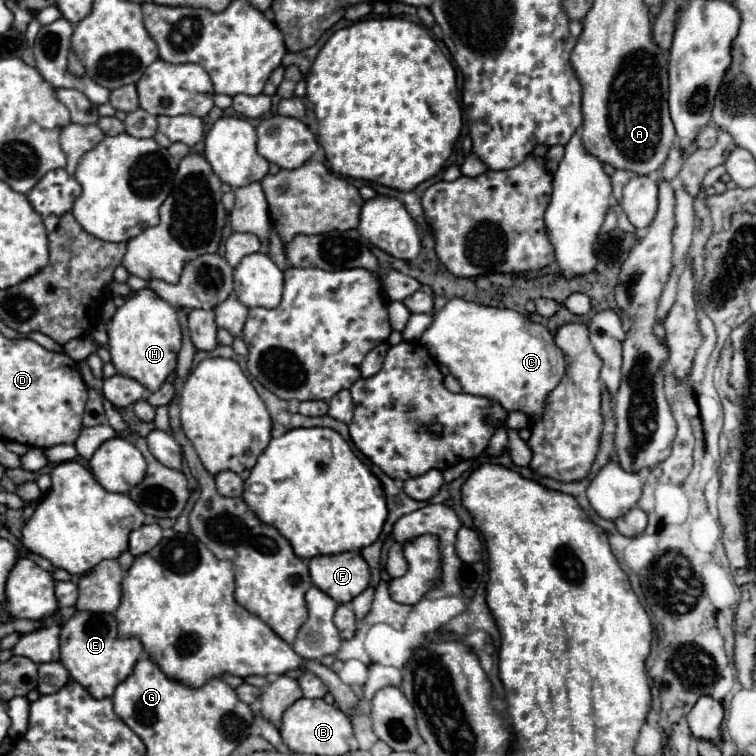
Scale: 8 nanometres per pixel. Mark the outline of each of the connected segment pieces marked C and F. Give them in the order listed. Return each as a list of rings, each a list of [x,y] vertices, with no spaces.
[[[451,299],[441,311],[433,311],[433,323],[423,333],[421,343],[427,347],[437,363],[449,367],[457,377],[463,391],[477,397],[487,397],[499,403],[507,413],[521,411],[529,419],[541,419],[549,393],[559,385],[565,375],[563,351],[555,345],[553,335],[539,323],[529,321],[525,315],[511,309],[487,309],[483,305],[471,305],[471,301]]]
[[[359,553],[315,555],[309,559],[309,573],[313,585],[335,603],[349,603],[369,583],[369,567]]]

